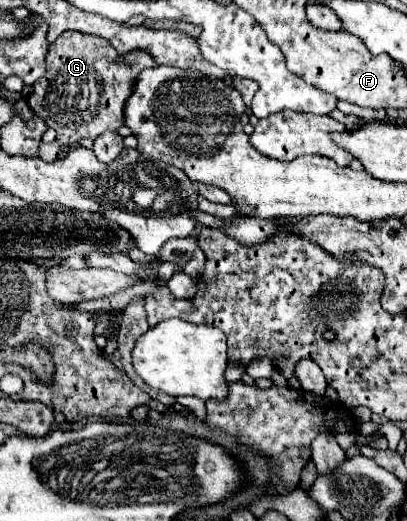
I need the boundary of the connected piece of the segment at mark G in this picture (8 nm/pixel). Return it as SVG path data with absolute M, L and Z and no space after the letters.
M63 32L47 52L47 74L33 84L33 96L27 100L31 110L57 132L57 140L71 146L83 138L97 138L107 130L123 126L123 104L135 88L139 72L155 68L153 56L143 50L127 54L115 52L107 40L83 32Z

